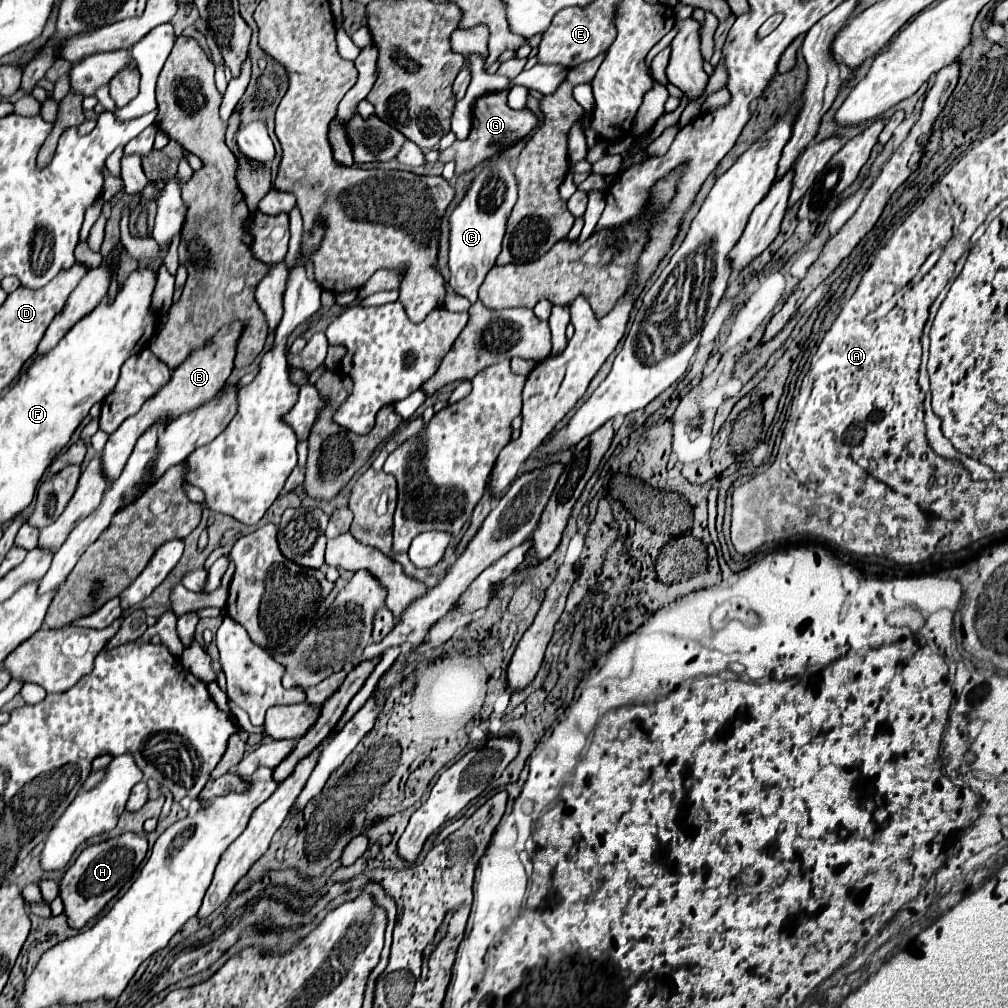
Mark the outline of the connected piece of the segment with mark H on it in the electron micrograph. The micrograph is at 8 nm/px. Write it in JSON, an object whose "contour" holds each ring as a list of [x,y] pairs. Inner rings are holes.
{"contour":[[[125,833],[101,845],[87,847],[77,857],[77,861],[67,869],[67,873],[59,883],[69,925],[75,929],[81,929],[91,919],[95,919],[105,909],[105,905],[123,889],[123,885],[135,877],[145,855],[147,855],[147,837],[137,833]]]}

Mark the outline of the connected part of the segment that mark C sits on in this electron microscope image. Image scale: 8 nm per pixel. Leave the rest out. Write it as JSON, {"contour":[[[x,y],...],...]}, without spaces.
{"contour":[[[507,161],[485,167],[469,187],[465,199],[451,213],[451,237],[449,237],[449,285],[465,295],[474,304],[478,299],[479,283],[483,283],[489,269],[495,267],[495,261],[501,253],[503,237],[507,231],[507,219],[517,201],[515,175]]]}

